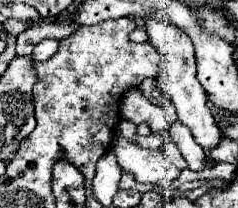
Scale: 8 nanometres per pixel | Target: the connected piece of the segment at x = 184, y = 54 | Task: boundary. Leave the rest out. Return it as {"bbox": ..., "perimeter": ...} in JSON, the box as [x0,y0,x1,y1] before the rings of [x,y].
{"bbox":[145,19,221,151],"perimeter":[[[145,19],[147,23],[147,33],[149,33],[149,41],[157,47],[157,51],[165,57],[165,67],[157,79],[157,87],[171,97],[171,101],[177,107],[177,119],[187,125],[195,137],[195,141],[207,151],[209,147],[215,147],[215,143],[221,141],[221,133],[213,121],[213,115],[209,113],[205,101],[205,89],[201,87],[201,83],[197,81],[197,73],[195,73],[195,49],[191,39],[179,31],[177,27],[171,27],[169,23],[155,23],[155,19]]]}

